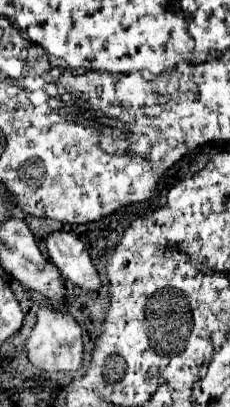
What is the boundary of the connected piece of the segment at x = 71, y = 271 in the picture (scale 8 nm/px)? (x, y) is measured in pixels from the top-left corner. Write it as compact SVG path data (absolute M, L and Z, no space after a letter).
M56 231L46 239L46 243L50 259L60 269L64 279L72 281L74 285L88 293L100 289L102 283L98 271L86 251L86 245L78 237L66 231Z

